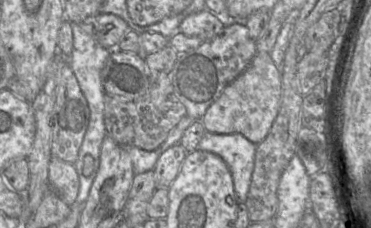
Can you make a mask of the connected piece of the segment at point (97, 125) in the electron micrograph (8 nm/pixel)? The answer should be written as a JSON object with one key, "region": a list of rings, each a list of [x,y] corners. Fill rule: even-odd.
{"region":[[[84,21],[82,23],[71,23],[71,27],[73,31],[73,51],[69,56],[69,65],[75,74],[90,110],[88,128],[80,147],[78,158],[74,164],[80,183],[79,192],[75,203],[84,204],[99,169],[101,145],[106,136],[106,128],[104,124],[104,97],[106,93],[101,80],[101,72],[112,50],[103,47],[97,41],[94,27],[90,22]],[[86,155],[91,155],[94,158],[94,167],[90,176],[85,176],[83,174],[84,157]]]}

